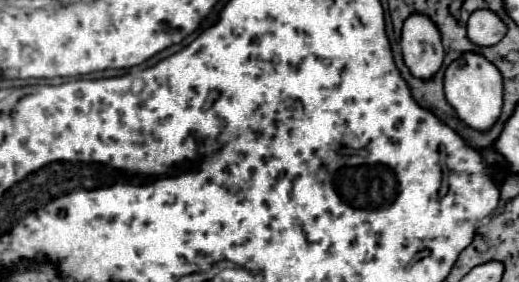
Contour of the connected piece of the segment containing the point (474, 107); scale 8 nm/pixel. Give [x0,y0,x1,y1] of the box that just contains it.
[445,53,503,131]

